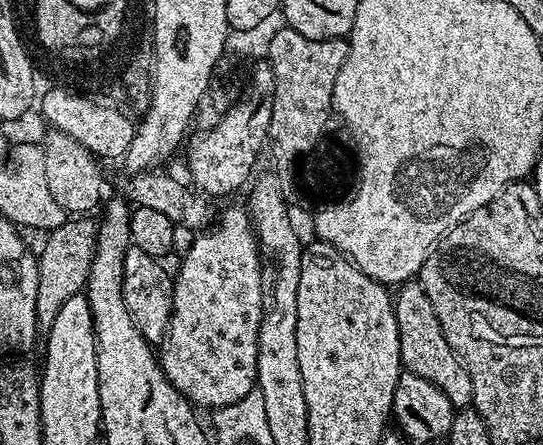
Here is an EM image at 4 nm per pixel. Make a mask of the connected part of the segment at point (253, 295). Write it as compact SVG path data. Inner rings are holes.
M244 207L229 208L216 217L208 230L194 235L193 245L181 257L181 269L173 281L173 313L169 333L159 345L161 369L198 409L216 410L239 402L257 387L259 326L267 303L267 284L261 281L263 253L253 234L253 223Z

